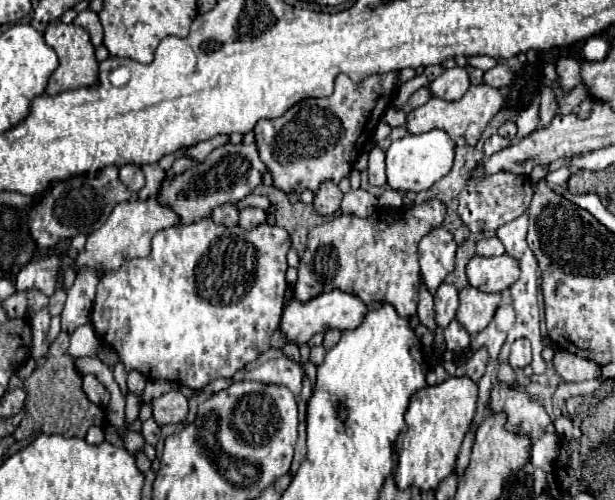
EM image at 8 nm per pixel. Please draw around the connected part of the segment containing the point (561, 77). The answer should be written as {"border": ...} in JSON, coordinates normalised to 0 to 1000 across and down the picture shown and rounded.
{"border":[[[911,116],[904,128],[907,144],[907,172],[920,184],[943,168],[943,124],[933,116]]]}

